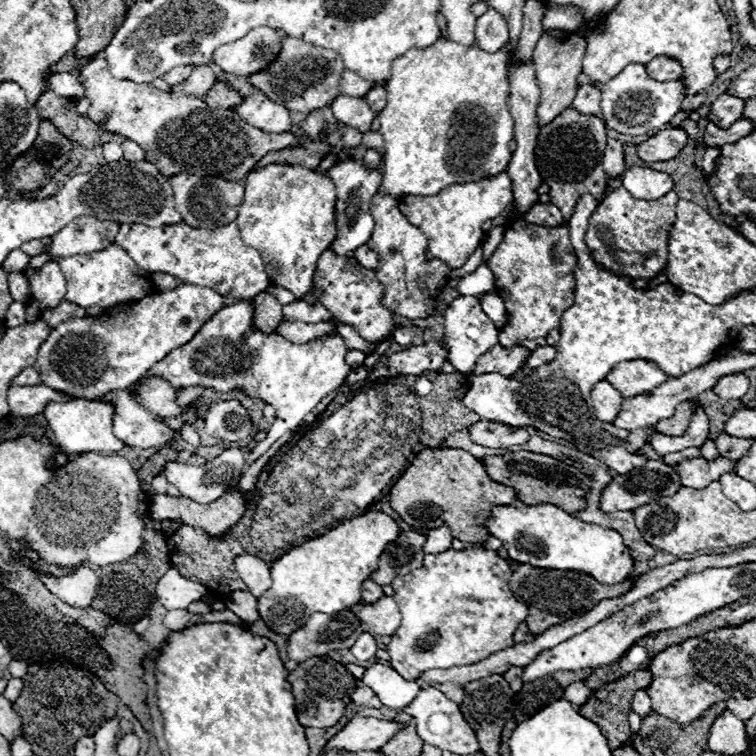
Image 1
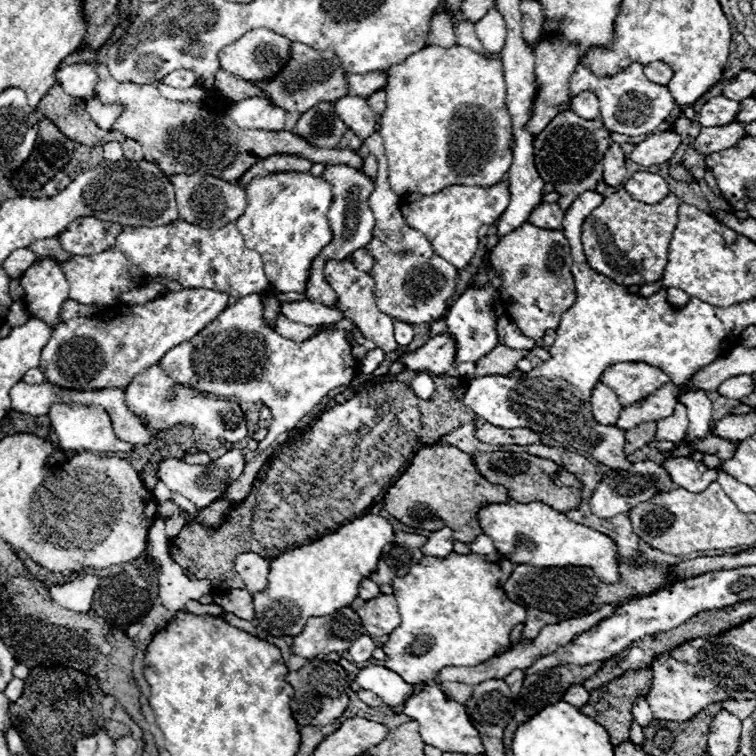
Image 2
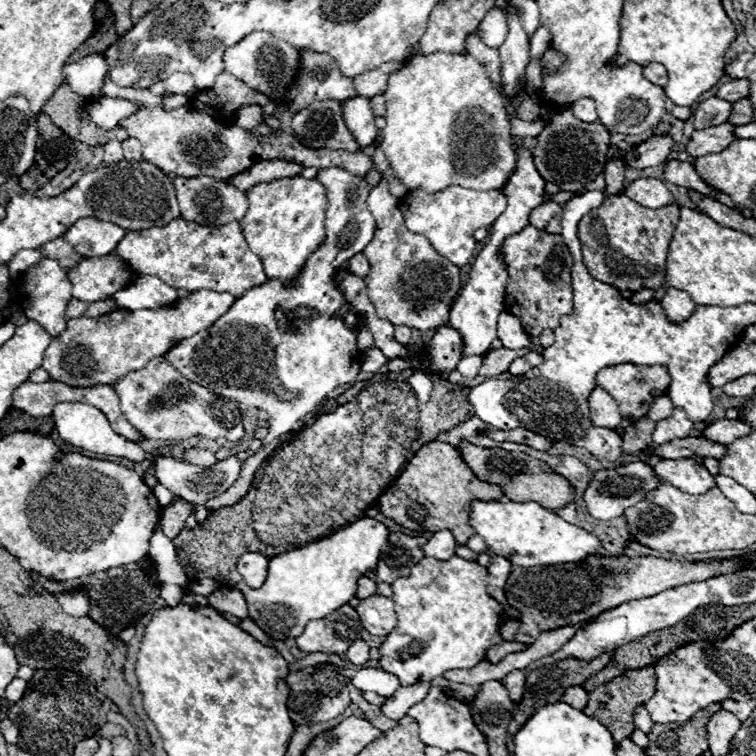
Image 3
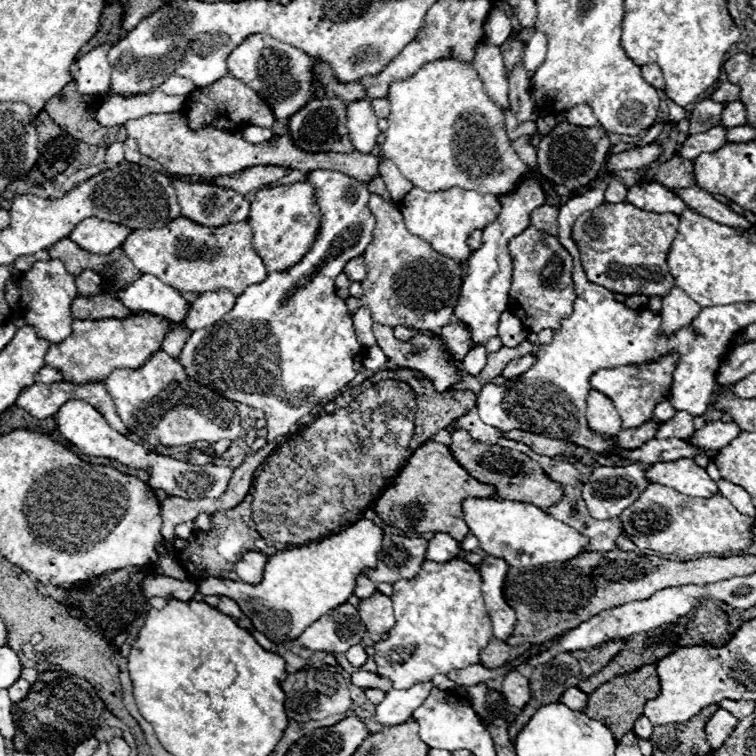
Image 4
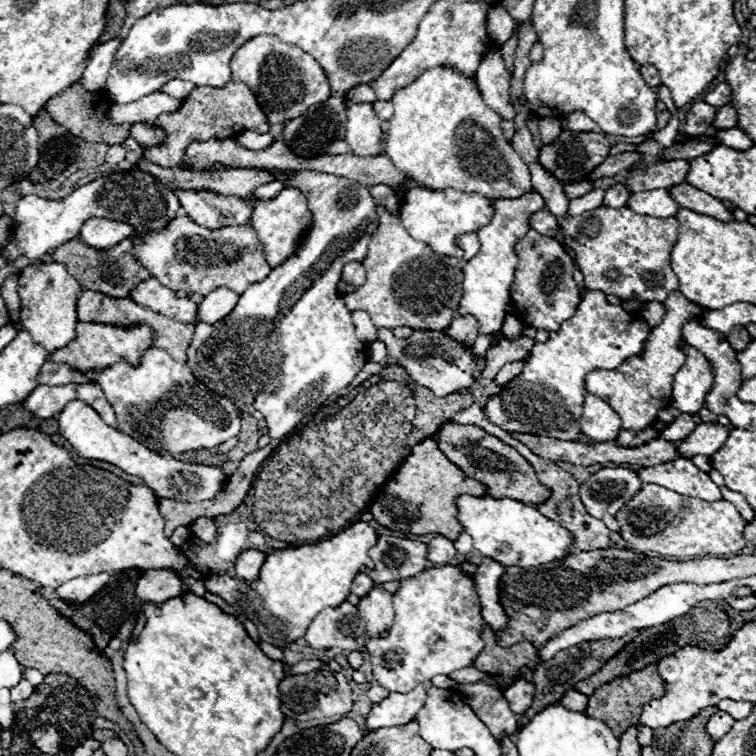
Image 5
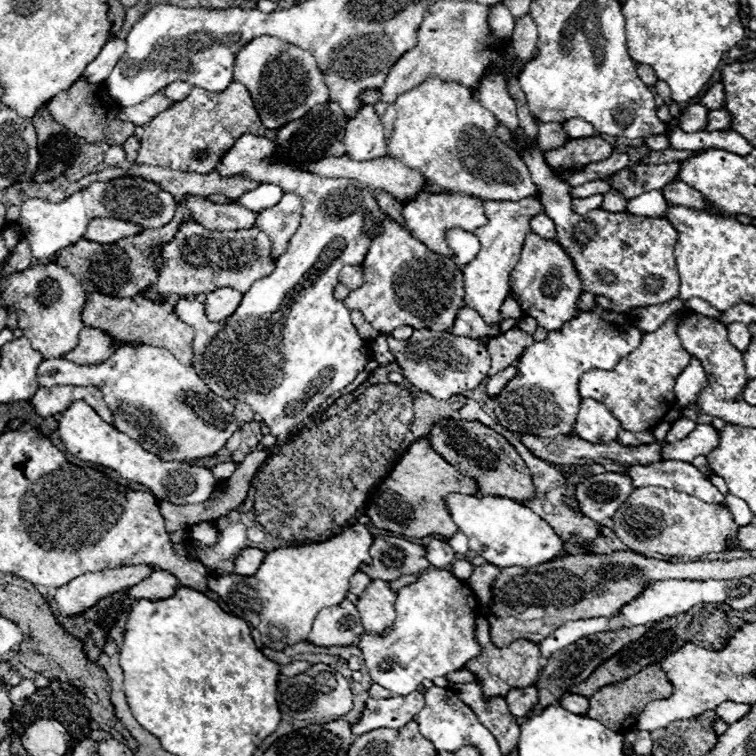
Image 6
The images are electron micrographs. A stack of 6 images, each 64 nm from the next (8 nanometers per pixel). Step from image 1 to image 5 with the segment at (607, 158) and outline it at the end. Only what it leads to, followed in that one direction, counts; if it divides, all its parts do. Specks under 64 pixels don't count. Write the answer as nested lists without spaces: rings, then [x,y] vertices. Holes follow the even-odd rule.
[[[614,184],[606,190],[606,196],[604,196],[604,204],[610,206],[610,208],[622,208],[626,206],[626,200],[628,200],[630,192],[624,184]]]

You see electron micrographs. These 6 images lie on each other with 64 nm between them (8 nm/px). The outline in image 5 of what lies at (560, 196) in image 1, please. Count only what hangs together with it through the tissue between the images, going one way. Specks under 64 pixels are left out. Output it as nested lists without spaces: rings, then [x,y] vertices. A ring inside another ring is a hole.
[[[562,128],[560,136],[550,142],[540,146],[540,164],[542,168],[546,168],[546,172],[550,172],[552,176],[556,176],[556,180],[560,180],[562,184],[574,184],[574,182],[584,182],[588,180],[588,176],[592,174],[592,170],[596,166],[600,166],[610,154],[610,142],[606,140],[606,136],[602,132],[568,132],[566,128]]]

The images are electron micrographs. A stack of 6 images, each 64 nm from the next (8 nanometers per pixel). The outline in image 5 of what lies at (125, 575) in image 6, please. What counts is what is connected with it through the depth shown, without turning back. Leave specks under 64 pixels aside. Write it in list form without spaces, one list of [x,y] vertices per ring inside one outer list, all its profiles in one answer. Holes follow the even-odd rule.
[[[102,572],[102,574],[82,576],[82,578],[70,580],[68,584],[62,584],[56,592],[64,602],[84,602],[84,600],[90,600],[94,594],[98,594],[106,584],[110,584],[116,574],[118,572],[114,572],[114,574]]]

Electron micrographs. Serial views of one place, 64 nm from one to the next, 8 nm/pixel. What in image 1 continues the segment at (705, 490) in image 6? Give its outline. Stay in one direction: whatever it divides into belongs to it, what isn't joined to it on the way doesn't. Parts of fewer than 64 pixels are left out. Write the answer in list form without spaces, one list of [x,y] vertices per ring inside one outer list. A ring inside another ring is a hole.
[[[700,456],[700,458],[684,460],[684,462],[676,464],[674,468],[680,474],[680,480],[684,486],[704,488],[706,484],[718,480],[724,472],[734,472],[736,460],[728,460],[724,456],[718,456],[716,460],[704,460]]]

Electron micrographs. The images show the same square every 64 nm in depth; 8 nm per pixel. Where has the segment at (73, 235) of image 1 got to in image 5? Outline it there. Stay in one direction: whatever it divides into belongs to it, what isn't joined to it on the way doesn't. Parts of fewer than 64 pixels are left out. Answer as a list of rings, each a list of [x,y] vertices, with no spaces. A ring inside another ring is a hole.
[[[90,218],[84,222],[84,228],[80,228],[78,240],[82,244],[88,244],[90,248],[104,250],[112,248],[124,238],[130,238],[136,232],[136,228],[123,222],[112,222],[106,218]]]

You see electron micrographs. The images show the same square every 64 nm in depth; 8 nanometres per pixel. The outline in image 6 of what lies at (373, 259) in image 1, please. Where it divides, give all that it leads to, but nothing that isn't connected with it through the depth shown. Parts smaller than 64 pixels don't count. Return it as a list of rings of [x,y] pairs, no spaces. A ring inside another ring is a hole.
[[[346,266],[344,270],[340,270],[338,280],[340,280],[340,284],[348,286],[350,290],[360,288],[360,286],[364,284],[364,272],[362,272],[362,266]]]

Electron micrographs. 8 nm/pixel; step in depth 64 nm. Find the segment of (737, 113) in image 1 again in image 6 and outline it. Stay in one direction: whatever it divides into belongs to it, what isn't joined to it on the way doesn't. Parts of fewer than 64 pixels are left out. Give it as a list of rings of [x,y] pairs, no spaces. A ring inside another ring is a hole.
[[[692,104],[680,114],[680,128],[684,132],[702,132],[706,128],[708,110],[702,104]]]

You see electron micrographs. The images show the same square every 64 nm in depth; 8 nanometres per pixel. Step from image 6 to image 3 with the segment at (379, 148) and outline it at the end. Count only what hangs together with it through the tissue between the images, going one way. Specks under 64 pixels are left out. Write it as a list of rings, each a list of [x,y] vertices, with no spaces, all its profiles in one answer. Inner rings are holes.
[[[364,96],[344,100],[342,112],[344,112],[346,126],[354,134],[360,148],[370,146],[372,140],[378,136],[378,128],[374,124],[374,112],[370,108],[370,100],[364,98]]]

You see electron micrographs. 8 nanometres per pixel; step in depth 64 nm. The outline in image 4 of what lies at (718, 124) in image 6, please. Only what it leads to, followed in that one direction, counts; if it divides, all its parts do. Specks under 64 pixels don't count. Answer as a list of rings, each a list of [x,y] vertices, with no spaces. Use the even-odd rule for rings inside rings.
[[[740,100],[726,104],[724,114],[722,114],[722,126],[734,128],[734,126],[744,126],[746,122],[748,122],[746,120],[746,106]]]

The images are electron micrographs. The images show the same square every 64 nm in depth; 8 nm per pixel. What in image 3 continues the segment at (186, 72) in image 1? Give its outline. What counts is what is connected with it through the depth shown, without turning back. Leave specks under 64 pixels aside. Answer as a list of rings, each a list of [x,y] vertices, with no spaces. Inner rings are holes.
[[[184,72],[170,74],[166,80],[150,86],[150,90],[159,95],[162,95],[165,91],[174,92],[174,94],[184,94],[184,92],[188,92],[192,88],[194,88],[194,78],[190,74],[184,74]]]

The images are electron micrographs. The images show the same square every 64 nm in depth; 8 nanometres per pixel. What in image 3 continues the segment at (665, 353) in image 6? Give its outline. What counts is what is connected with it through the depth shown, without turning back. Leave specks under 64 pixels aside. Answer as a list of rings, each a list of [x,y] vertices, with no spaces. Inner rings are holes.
[[[670,288],[664,294],[662,306],[664,306],[668,318],[674,320],[674,322],[682,322],[696,308],[696,304],[692,302],[692,298],[684,290],[678,290],[678,288]],[[618,364],[618,366],[610,366],[598,372],[596,376],[596,384],[602,386],[604,390],[608,390],[614,398],[616,404],[620,408],[622,416],[646,416],[650,402],[654,400],[654,396],[660,396],[668,390],[670,386],[670,376],[668,370],[662,366],[636,366],[636,364]]]

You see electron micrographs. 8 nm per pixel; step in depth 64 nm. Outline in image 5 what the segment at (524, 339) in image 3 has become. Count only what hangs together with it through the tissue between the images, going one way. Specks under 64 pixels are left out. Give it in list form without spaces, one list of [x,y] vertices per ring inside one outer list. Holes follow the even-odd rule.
[[[506,314],[504,317],[501,334],[507,339],[513,339],[522,334],[524,325],[521,320],[518,320],[515,315]]]

